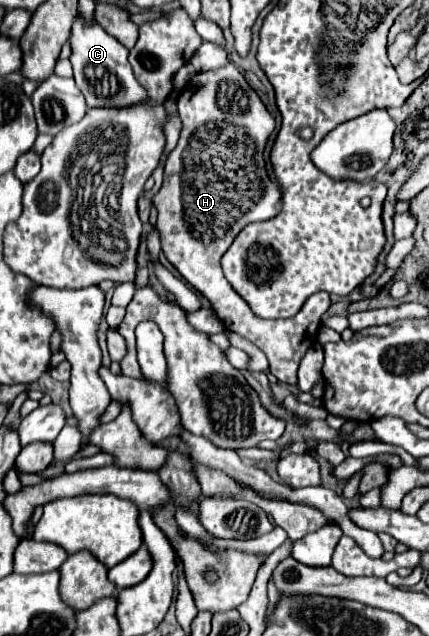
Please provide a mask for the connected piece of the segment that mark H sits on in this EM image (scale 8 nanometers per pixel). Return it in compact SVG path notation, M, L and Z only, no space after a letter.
M226 64L224 68L210 70L196 74L190 84L180 92L178 96L178 112L182 120L182 132L176 148L168 154L166 166L164 166L164 184L158 190L158 194L152 198L152 202L158 208L158 230L162 236L162 252L166 254L168 262L184 276L184 280L194 286L204 298L210 300L212 308L216 310L216 316L222 320L222 324L252 344L256 344L270 362L270 374L274 374L280 382L296 384L296 370L308 348L316 342L318 328L322 324L322 316L330 308L330 294L328 292L316 292L312 294L302 310L292 318L282 320L264 320L252 312L252 308L242 300L236 298L236 290L228 288L228 280L224 278L220 258L230 248L232 240L236 238L236 232L240 232L250 222L268 220L278 214L278 202L282 198L282 192L276 182L272 182L264 168L264 146L274 130L274 118L258 98L258 94L248 86L244 76L234 64Z

